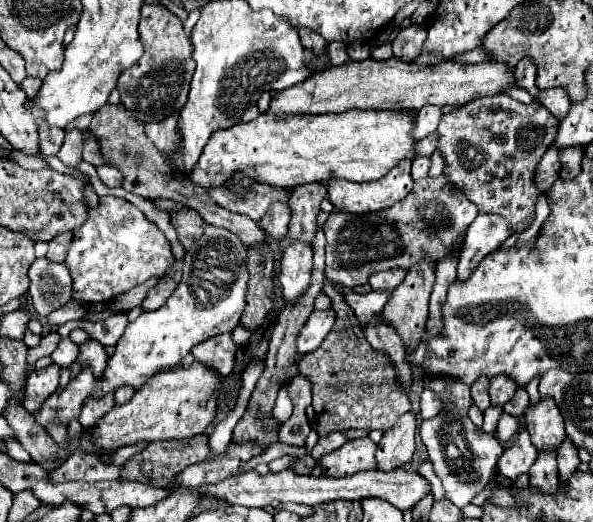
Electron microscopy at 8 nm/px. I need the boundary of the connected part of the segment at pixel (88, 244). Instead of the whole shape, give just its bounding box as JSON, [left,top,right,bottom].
[64,196,176,304]

